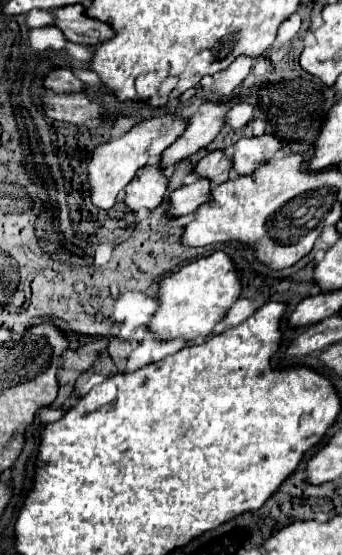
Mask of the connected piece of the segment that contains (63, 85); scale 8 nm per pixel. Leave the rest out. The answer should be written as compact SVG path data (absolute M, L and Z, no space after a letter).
M53 68L45 74L43 78L43 86L53 90L53 92L63 92L63 94L71 94L71 92L79 92L83 82L77 80L73 76L71 70L67 68Z

